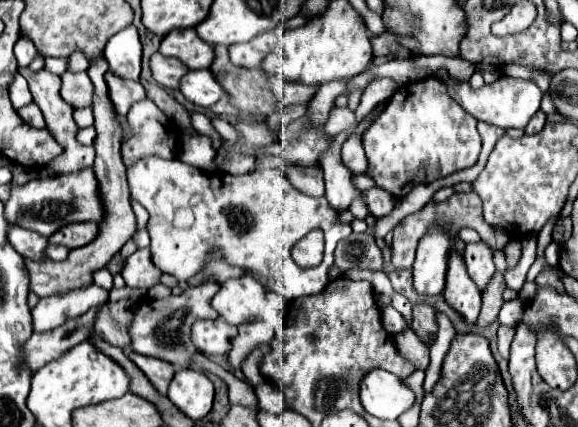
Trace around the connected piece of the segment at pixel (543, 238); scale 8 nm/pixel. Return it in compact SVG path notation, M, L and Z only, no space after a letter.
M559 215L552 217L538 235L537 255L543 255L546 247L552 242L552 233Z

